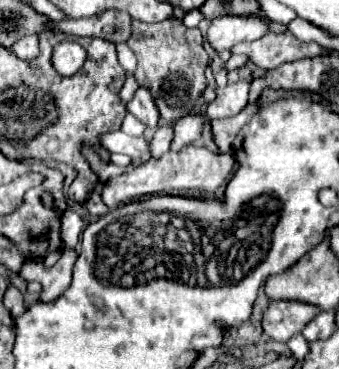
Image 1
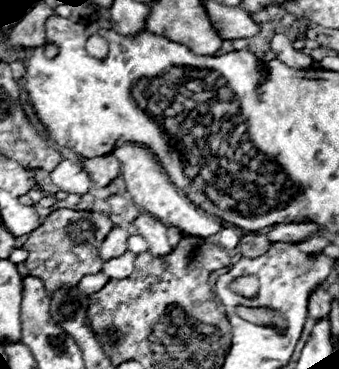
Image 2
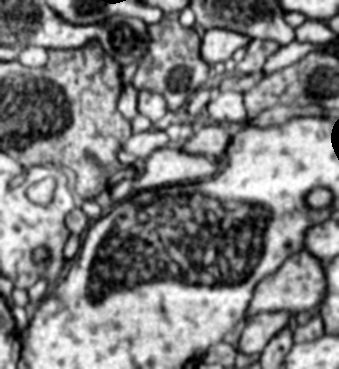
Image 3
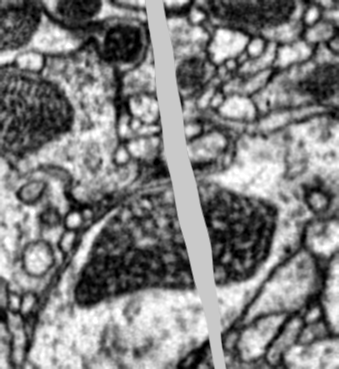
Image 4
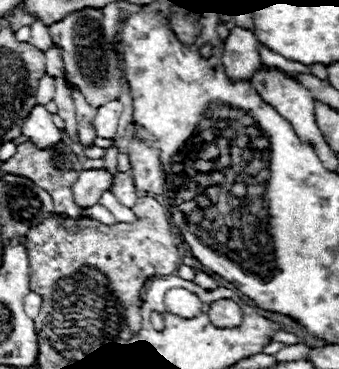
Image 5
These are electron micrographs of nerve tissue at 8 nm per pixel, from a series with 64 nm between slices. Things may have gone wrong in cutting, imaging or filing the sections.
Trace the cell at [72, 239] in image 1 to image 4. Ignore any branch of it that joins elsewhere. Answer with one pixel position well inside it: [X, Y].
[74, 221]

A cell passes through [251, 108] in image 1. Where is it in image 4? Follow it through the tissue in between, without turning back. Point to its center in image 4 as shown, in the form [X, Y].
[205, 147]

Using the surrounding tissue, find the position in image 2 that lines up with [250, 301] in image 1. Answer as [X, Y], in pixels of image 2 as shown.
[225, 54]

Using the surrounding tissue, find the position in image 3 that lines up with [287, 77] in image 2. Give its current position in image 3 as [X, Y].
[198, 341]

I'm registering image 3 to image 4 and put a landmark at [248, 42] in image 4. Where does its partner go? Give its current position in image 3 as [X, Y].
[235, 46]

